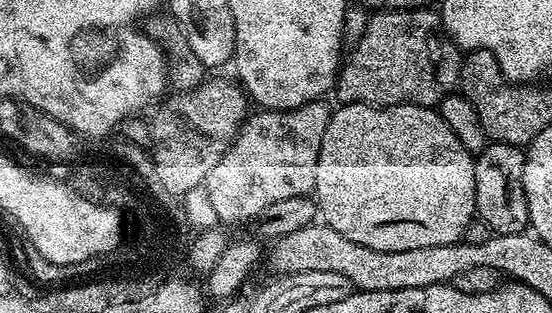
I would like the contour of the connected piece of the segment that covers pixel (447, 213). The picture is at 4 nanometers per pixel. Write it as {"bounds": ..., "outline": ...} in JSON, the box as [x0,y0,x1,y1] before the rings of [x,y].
{"bounds":[314,105,475,251],"outline":[[[344,105],[332,112],[329,127],[325,127],[325,139],[321,139],[321,151],[317,159],[317,179],[314,200],[322,220],[333,231],[341,231],[345,239],[361,243],[361,247],[373,247],[373,251],[417,251],[417,247],[441,247],[460,240],[475,212],[475,157],[463,146],[461,139],[449,131],[441,115],[426,105]]]}

